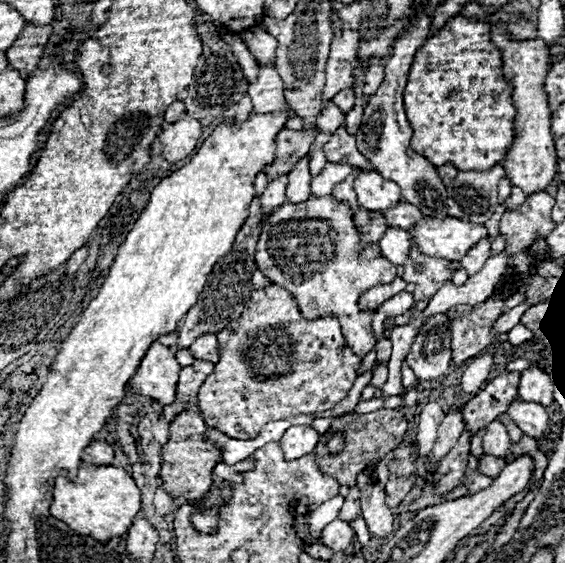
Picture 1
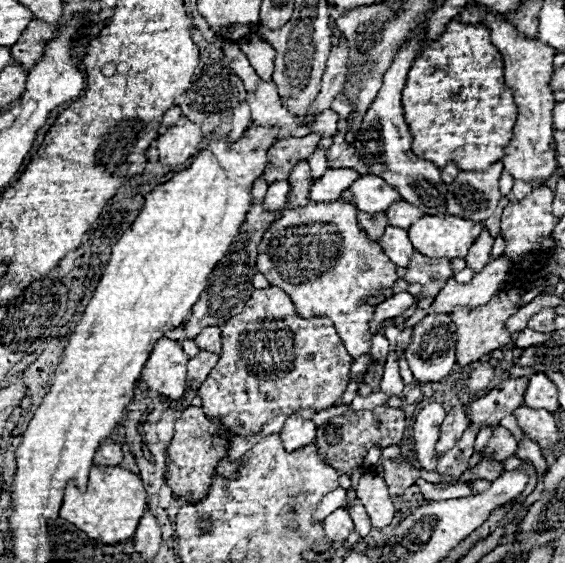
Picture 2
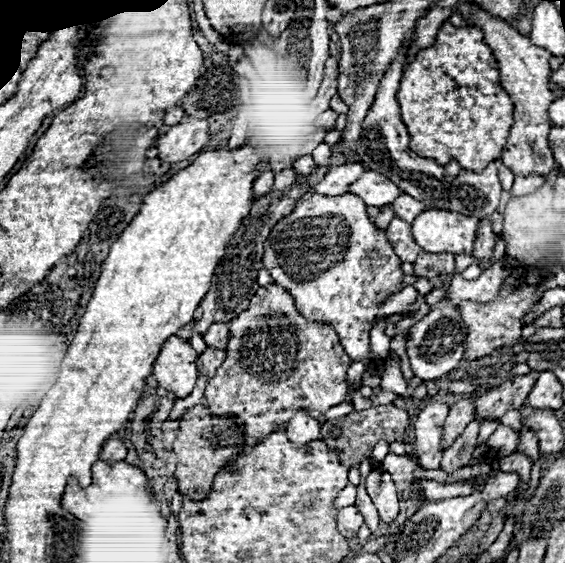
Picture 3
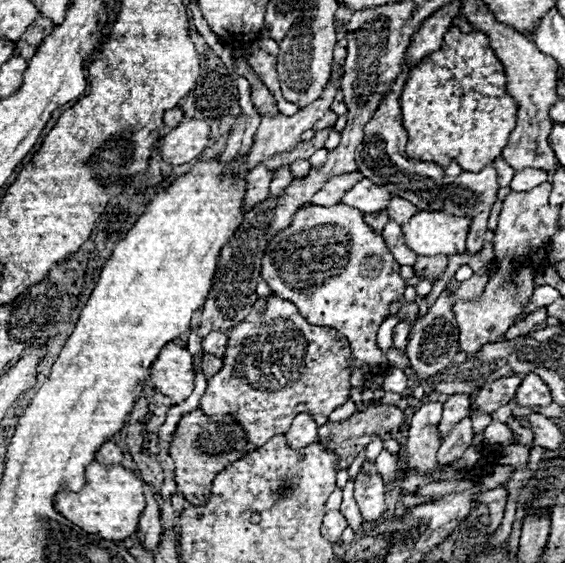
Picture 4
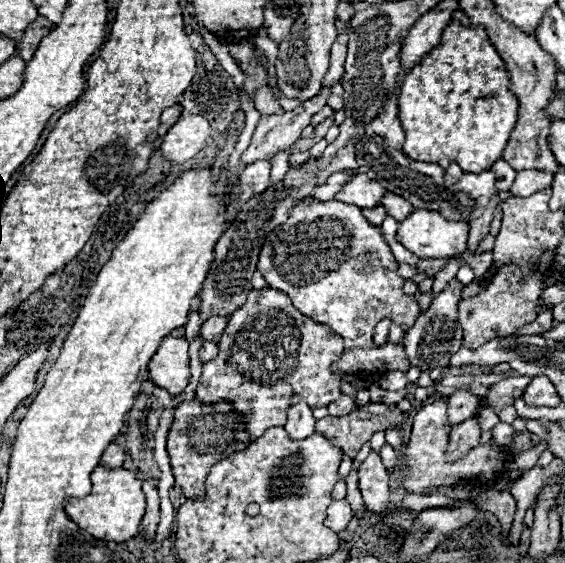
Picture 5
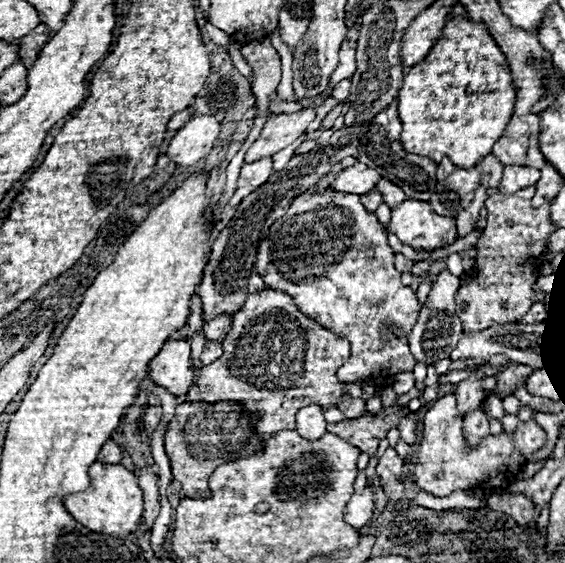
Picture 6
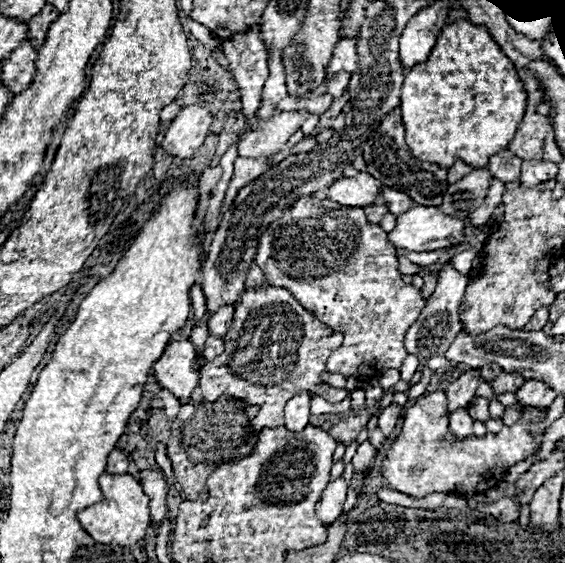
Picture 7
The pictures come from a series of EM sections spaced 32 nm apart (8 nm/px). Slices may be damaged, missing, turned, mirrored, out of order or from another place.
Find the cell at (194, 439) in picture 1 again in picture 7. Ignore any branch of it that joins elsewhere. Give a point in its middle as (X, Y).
(207, 434)

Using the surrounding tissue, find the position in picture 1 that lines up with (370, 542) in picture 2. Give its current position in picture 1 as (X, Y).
(370, 548)

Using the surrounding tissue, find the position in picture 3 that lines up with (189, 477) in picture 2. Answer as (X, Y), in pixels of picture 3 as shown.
(194, 476)

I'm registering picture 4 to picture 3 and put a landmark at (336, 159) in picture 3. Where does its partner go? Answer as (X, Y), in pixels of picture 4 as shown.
(333, 167)

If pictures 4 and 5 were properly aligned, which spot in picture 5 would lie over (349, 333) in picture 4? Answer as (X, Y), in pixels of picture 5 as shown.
(342, 330)

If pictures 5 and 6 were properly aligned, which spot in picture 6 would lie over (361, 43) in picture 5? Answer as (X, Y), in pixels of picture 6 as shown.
(369, 39)

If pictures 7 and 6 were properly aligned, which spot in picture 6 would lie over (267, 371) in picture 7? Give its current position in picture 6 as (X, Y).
(271, 377)

